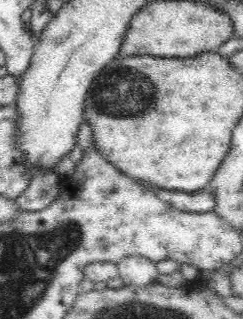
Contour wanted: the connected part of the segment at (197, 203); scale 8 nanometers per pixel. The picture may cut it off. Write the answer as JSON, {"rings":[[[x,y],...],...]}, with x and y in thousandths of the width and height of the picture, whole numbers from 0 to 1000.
{"rings":[[[568,558],[551,561],[564,577],[613,589],[671,633],[700,639],[708,655],[741,658],[774,668],[840,668],[877,661],[889,652],[889,618],[881,608],[807,596],[798,602],[745,602],[724,596],[671,596]]]}

